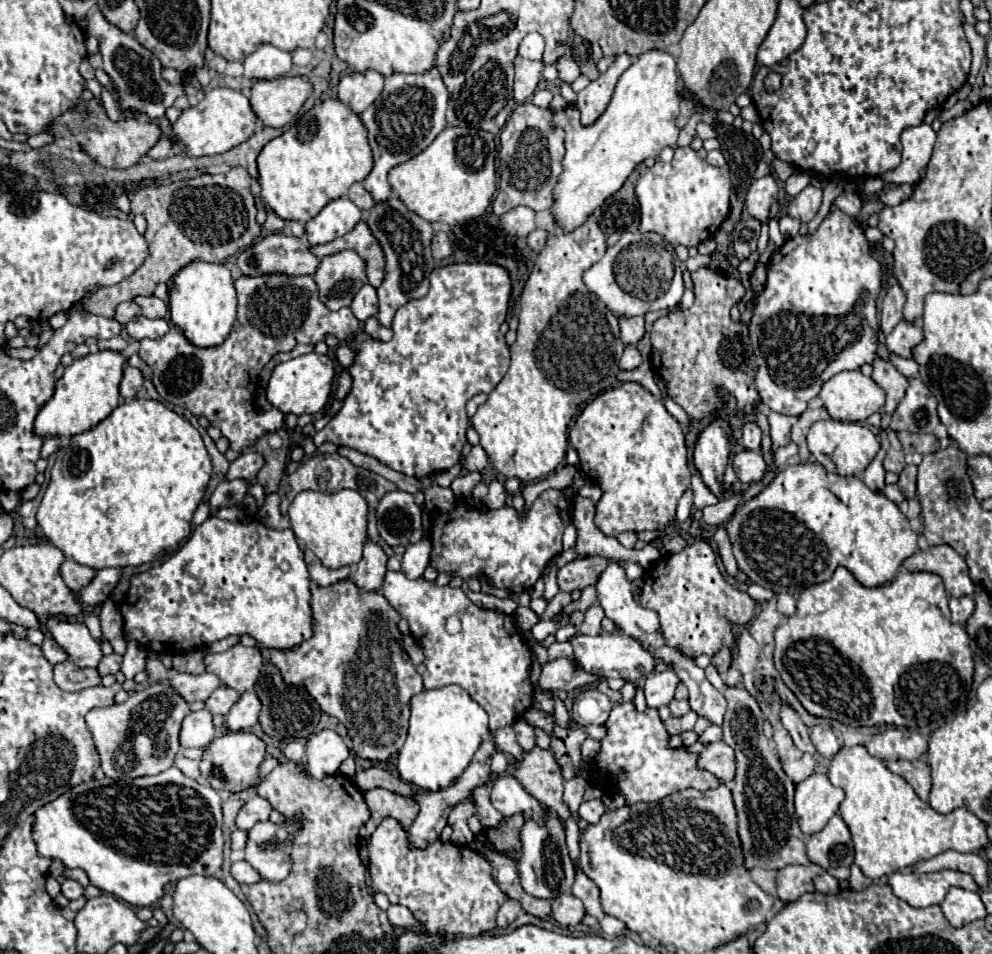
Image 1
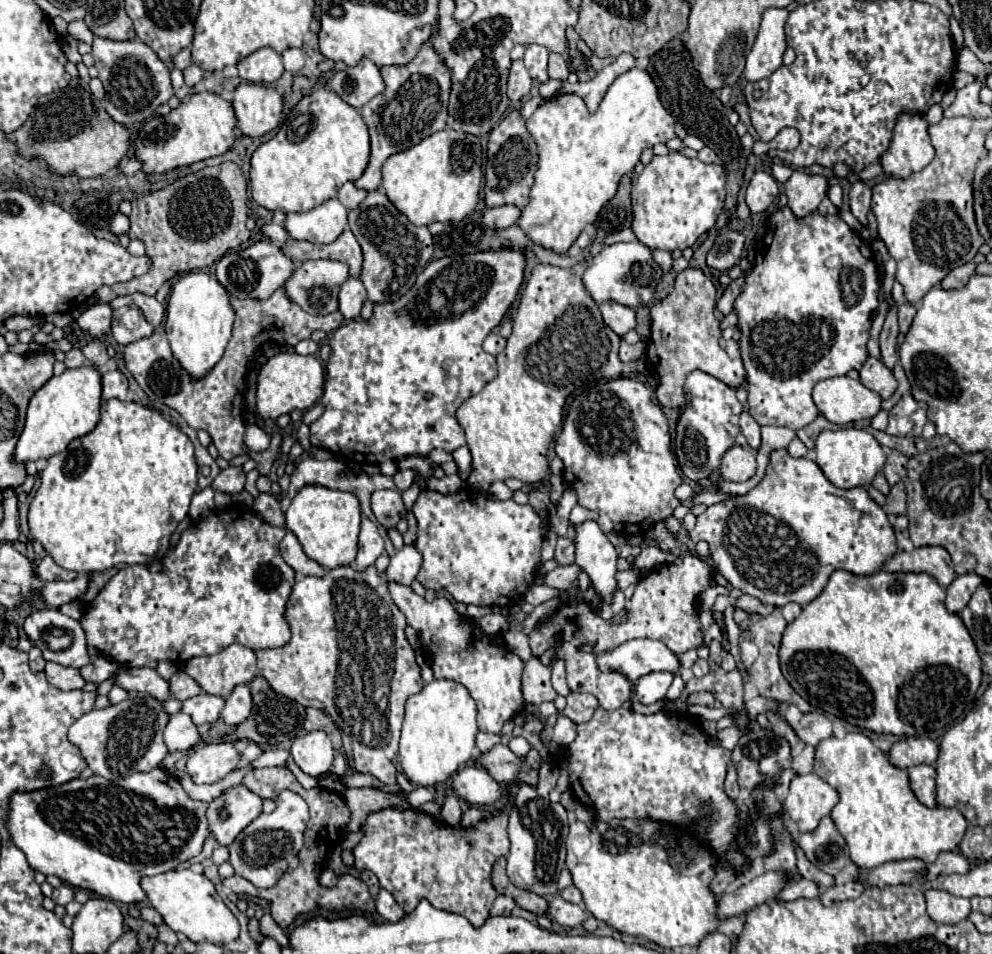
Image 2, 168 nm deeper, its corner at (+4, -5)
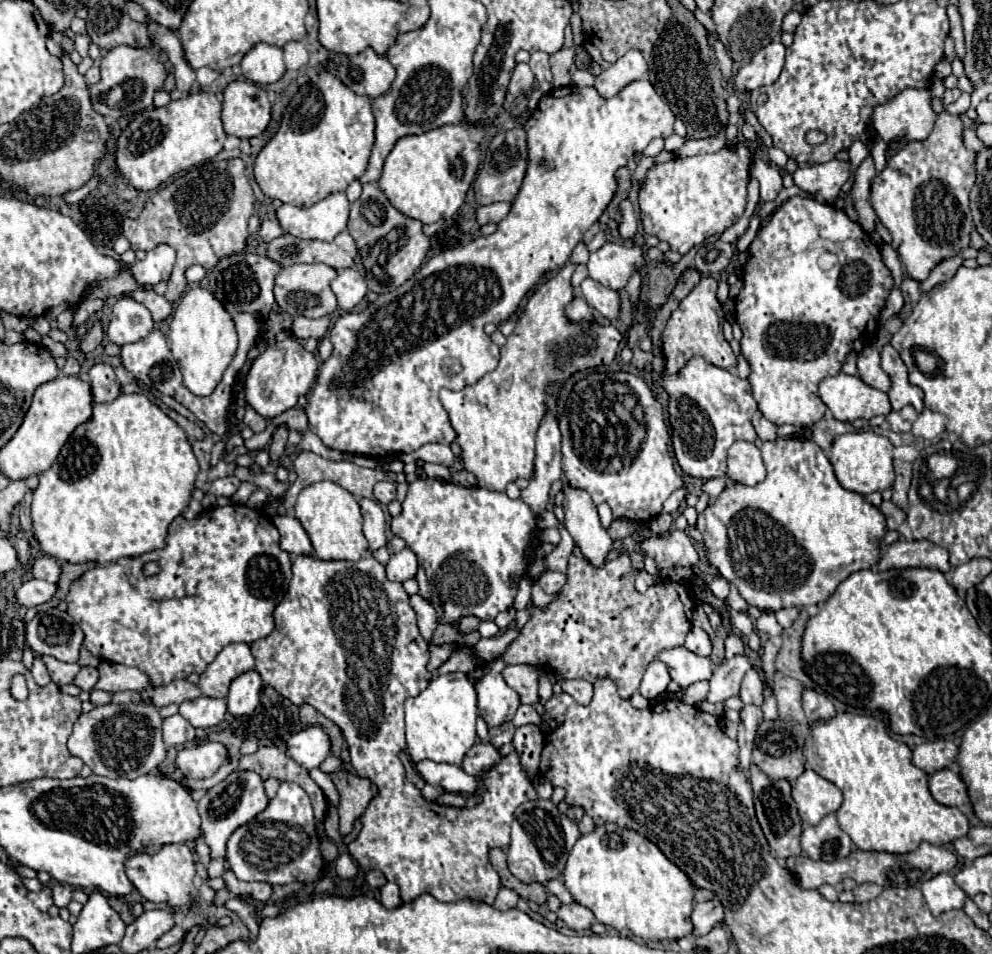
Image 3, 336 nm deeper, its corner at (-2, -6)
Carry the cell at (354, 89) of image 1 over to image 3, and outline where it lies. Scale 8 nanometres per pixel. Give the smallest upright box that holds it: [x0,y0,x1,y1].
[337,48,395,98]

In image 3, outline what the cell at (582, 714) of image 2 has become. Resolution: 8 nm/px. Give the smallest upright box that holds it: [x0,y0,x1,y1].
[561,680,593,706]

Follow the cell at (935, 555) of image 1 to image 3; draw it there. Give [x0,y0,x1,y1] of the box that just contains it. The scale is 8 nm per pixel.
[879,540,951,574]

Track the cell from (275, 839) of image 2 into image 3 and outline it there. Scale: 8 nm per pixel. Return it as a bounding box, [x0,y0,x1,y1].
[225,782,325,882]

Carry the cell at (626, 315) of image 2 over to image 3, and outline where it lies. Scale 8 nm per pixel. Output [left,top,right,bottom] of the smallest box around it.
[581,278,621,322]

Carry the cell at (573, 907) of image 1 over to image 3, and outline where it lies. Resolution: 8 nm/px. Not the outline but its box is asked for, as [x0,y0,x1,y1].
[557,902,595,932]

